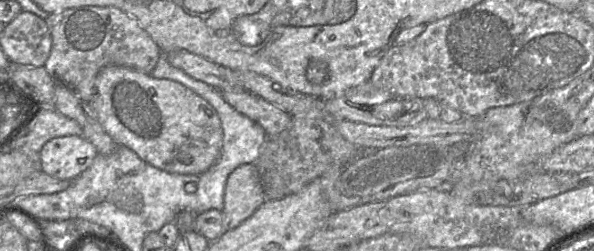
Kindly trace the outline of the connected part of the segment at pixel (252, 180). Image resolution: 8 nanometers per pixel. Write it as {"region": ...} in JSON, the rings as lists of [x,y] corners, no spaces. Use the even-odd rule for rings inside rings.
{"region":[[[254,163],[237,167],[228,177],[224,192],[224,230],[236,228],[265,201],[259,171]]]}

